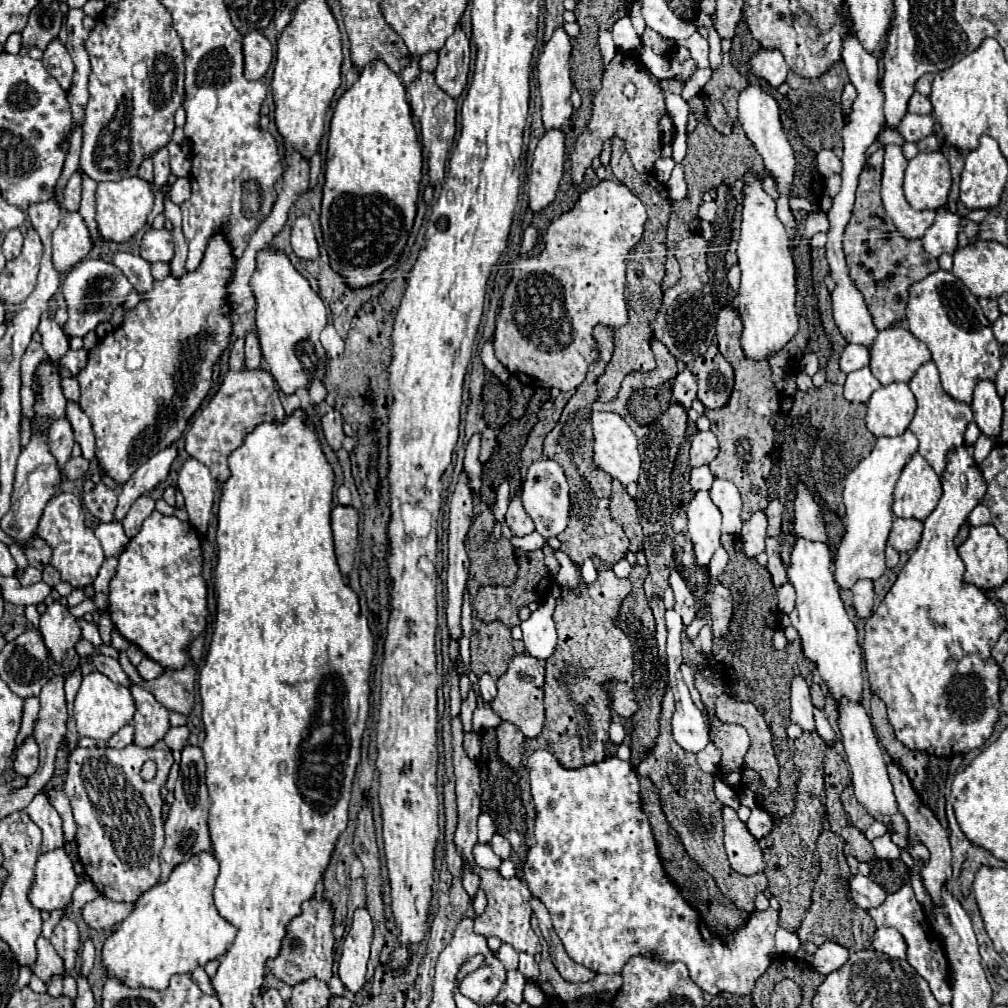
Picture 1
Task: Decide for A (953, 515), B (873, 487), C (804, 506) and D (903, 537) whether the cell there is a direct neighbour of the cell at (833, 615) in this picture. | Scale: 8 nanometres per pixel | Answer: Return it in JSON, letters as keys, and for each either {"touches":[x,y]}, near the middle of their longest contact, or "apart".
{"A":{"touches":[861,654]},"B":{"touches":[832,571]},"C":{"touches":[811,539]},"D":"apart"}

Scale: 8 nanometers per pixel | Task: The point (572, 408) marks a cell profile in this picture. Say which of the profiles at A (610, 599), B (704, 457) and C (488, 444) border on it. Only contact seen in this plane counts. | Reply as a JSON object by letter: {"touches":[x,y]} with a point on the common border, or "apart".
{"A":{"touches":[605,564]},"B":"apart","C":"apart"}

